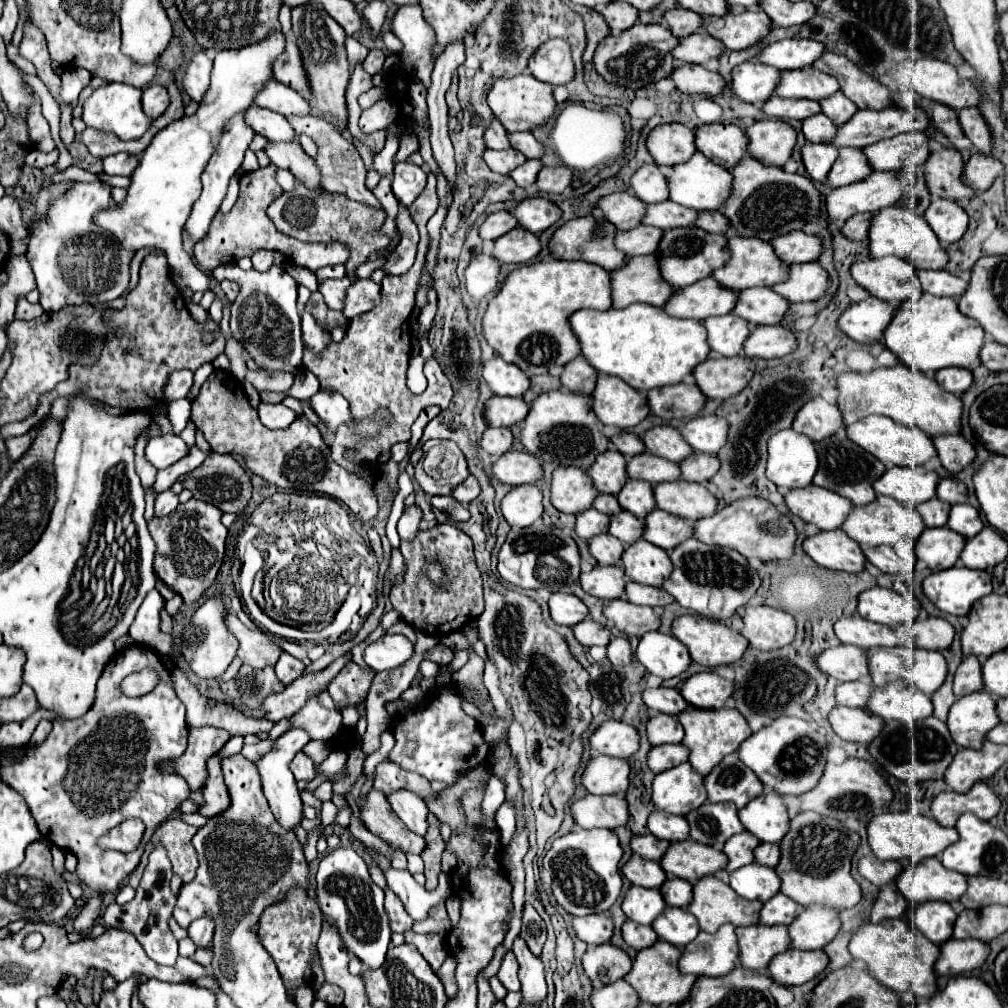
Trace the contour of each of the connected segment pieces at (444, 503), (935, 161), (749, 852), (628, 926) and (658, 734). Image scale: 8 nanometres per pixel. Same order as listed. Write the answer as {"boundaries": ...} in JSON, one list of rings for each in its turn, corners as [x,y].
{"boundaries":[[[[433,496],[431,498],[431,504],[445,512],[453,522],[459,522],[459,520],[469,520],[469,512],[453,498],[453,496]]],[[[945,146],[933,150],[927,162],[923,164],[923,176],[931,196],[947,200],[973,198],[975,192],[971,192],[971,188],[967,188],[961,182],[961,170],[963,170],[963,160],[959,150]]],[[[741,832],[739,836],[731,836],[731,840],[727,840],[723,852],[727,854],[729,862],[725,866],[725,872],[731,874],[733,870],[741,868],[741,866],[747,866],[751,862],[755,862],[755,848],[759,846],[759,840],[751,834],[751,832]]],[[[625,920],[621,930],[623,930],[623,940],[635,950],[643,950],[645,946],[651,946],[657,942],[655,930],[651,926],[641,926],[641,924],[635,924],[633,920]]],[[[653,714],[647,722],[647,738],[651,746],[679,744],[683,740],[683,726],[679,724],[677,716]]]]}

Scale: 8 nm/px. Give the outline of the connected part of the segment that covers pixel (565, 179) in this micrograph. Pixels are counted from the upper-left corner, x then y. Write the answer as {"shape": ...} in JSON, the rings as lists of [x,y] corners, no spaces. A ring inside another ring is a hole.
{"shape":[[[565,166],[559,168],[541,168],[537,174],[537,190],[549,194],[561,194],[571,184],[571,170]]]}

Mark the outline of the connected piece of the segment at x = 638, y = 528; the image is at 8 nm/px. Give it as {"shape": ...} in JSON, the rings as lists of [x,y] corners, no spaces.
{"shape":[[[625,510],[619,514],[613,514],[609,534],[613,534],[615,538],[619,538],[623,544],[629,546],[643,536],[643,520],[639,520],[637,516]]]}

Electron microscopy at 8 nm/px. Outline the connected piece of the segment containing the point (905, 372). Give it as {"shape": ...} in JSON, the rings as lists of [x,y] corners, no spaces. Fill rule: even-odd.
{"shape":[[[897,364],[891,368],[875,368],[871,372],[843,372],[837,376],[839,410],[843,412],[843,424],[849,426],[865,416],[881,414],[905,426],[919,426],[929,436],[959,434],[961,432],[961,398],[941,390],[935,380],[923,372]]]}

